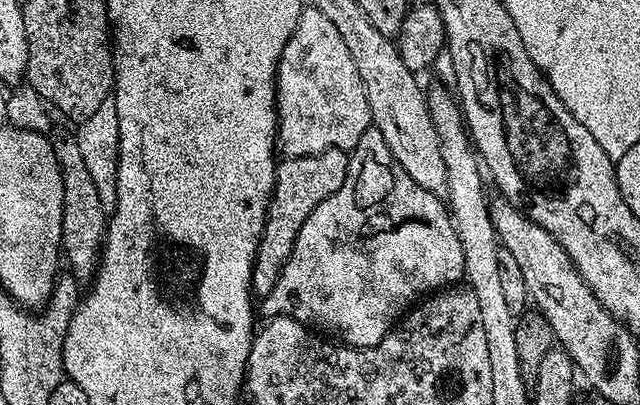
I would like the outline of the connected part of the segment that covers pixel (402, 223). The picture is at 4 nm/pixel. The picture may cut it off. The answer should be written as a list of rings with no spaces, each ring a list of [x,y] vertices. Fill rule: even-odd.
[[[376,129],[365,131],[363,137],[359,137],[359,141],[354,145],[353,150],[348,152],[348,157],[349,168],[343,185],[339,185],[336,193],[327,197],[327,201],[319,204],[311,213],[311,217],[307,217],[307,221],[303,221],[303,229],[299,229],[299,237],[295,237],[291,257],[287,257],[287,261],[279,273],[279,281],[275,281],[275,289],[271,289],[271,293],[260,300],[259,307],[260,310],[262,307],[266,311],[264,313],[266,316],[286,315],[295,321],[304,323],[306,327],[316,329],[318,332],[350,347],[374,347],[379,345],[379,341],[383,341],[387,332],[393,330],[398,320],[418,300],[444,288],[446,285],[456,284],[465,274],[465,262],[463,261],[463,249],[459,244],[455,241],[445,243],[445,227],[441,224],[440,213],[432,211],[429,207],[421,207],[420,201],[417,200],[418,192],[411,189],[410,184],[404,178],[401,178],[402,180],[393,179],[393,171],[395,172],[393,154],[391,149],[387,149],[387,141],[383,141],[383,133],[379,133]]]

